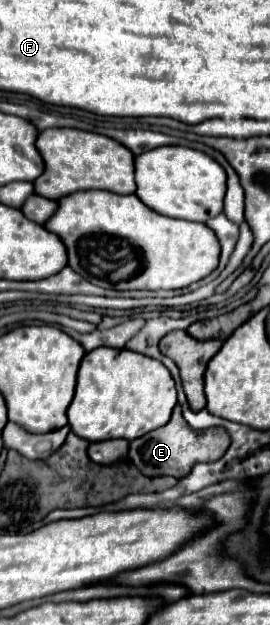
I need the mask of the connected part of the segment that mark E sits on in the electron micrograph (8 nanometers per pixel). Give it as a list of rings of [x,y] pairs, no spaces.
[[[176,404],[174,406],[174,412],[172,412],[172,418],[166,426],[158,428],[158,430],[152,430],[148,432],[146,436],[142,438],[136,438],[130,442],[128,446],[128,456],[130,460],[134,462],[134,466],[146,474],[146,476],[174,476],[174,478],[184,478],[186,474],[190,474],[192,466],[198,464],[198,462],[214,462],[218,458],[222,458],[226,454],[226,450],[230,448],[230,434],[224,430],[224,428],[218,428],[222,434],[220,440],[222,440],[222,446],[210,446],[212,438],[216,440],[216,436],[212,436],[214,432],[212,430],[206,430],[206,432],[198,432],[194,428],[188,426],[188,422],[182,418],[182,412],[180,412],[180,406]]]

